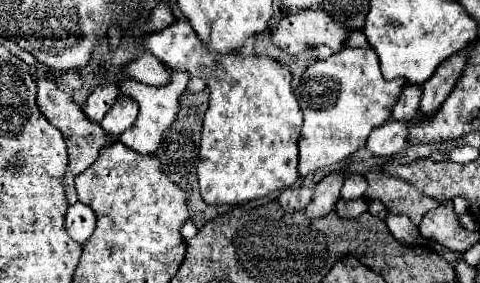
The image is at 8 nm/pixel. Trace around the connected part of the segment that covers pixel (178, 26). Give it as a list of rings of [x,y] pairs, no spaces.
[[[183,19],[175,21],[171,27],[145,37],[143,51],[149,51],[159,61],[167,63],[171,69],[185,69],[189,75],[205,79],[211,89],[209,109],[203,121],[201,149],[199,149],[199,189],[207,205],[241,205],[253,199],[261,199],[277,189],[287,189],[299,179],[297,173],[297,141],[303,125],[301,107],[291,89],[291,73],[271,57],[243,57],[239,53],[219,55],[207,49],[191,25]]]

